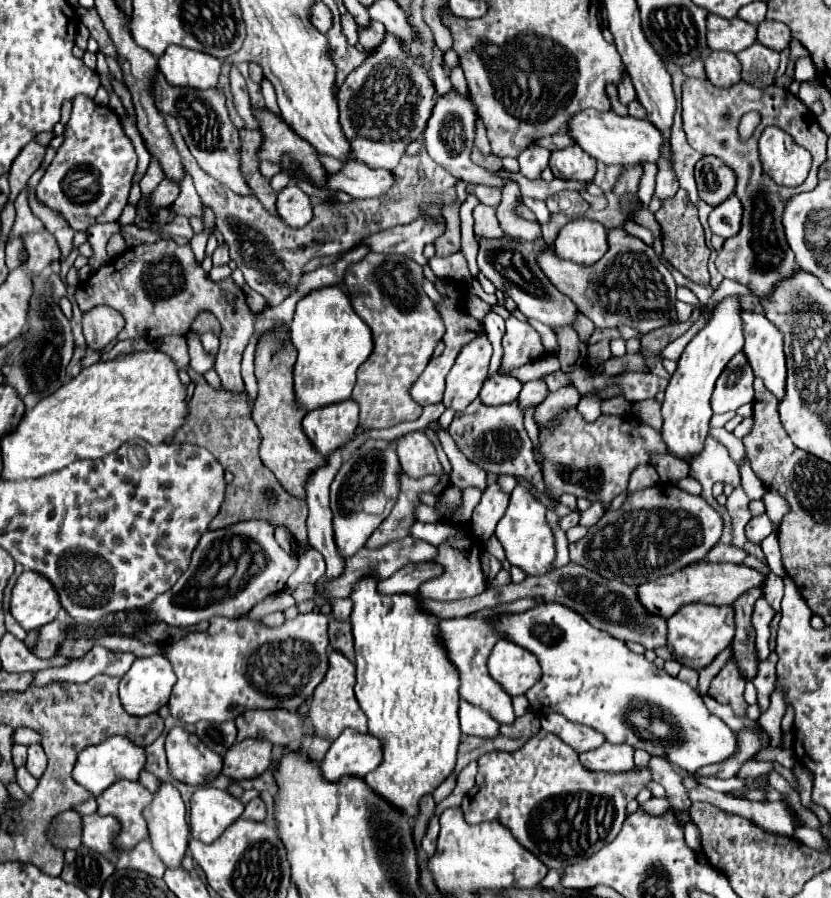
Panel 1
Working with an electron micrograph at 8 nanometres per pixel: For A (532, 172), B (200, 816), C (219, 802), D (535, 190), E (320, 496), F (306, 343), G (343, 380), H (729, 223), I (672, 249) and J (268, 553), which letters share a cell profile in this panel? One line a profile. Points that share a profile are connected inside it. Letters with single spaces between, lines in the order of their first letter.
A
B C
D
E
F G
H
I
J

